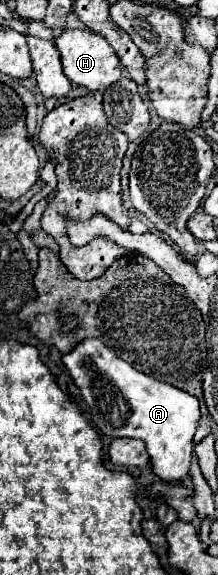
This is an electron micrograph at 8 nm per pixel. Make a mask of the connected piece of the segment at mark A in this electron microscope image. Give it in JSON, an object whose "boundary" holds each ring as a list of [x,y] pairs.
{"boundary":[[[81,340],[63,358],[75,386],[85,400],[95,428],[109,438],[137,438],[147,446],[151,470],[165,482],[181,482],[189,472],[193,434],[199,422],[199,400],[191,394],[153,380],[115,356],[99,340]]]}

